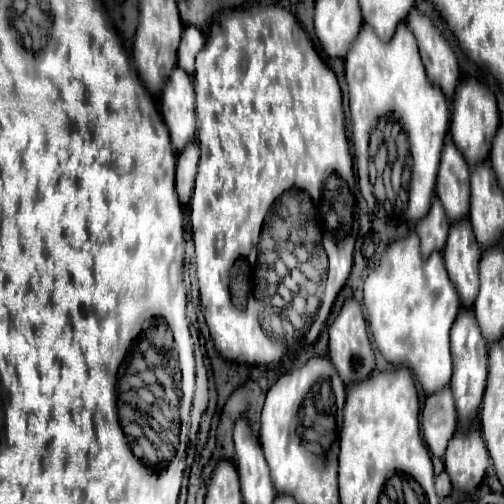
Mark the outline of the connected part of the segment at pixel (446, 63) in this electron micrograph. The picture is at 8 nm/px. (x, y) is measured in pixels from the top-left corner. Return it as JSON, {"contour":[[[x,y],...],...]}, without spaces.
{"contour":[[[415,8],[407,16],[407,26],[413,30],[419,42],[427,78],[431,80],[431,84],[439,86],[451,102],[451,96],[455,96],[455,88],[459,82],[459,66],[449,42],[443,38],[439,28],[435,28],[435,24]]]}

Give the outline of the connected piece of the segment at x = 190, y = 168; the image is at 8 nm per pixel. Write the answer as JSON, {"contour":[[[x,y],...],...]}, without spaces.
{"contour":[[[191,142],[177,156],[177,194],[179,194],[179,202],[183,208],[189,206],[189,200],[193,194],[197,164],[199,164],[199,146],[195,142]]]}

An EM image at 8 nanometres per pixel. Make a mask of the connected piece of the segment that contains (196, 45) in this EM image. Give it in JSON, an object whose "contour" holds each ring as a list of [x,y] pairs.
{"contour":[[[187,26],[187,28],[183,30],[177,66],[183,68],[189,76],[195,72],[195,56],[197,56],[197,52],[203,48],[203,44],[205,44],[205,38],[203,38],[201,30],[197,30],[195,26]]]}

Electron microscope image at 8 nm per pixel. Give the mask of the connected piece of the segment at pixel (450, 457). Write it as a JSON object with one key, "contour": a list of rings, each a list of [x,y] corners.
{"contour":[[[477,428],[469,432],[455,432],[445,452],[445,470],[451,478],[453,488],[473,494],[481,484],[489,466],[487,446]]]}

